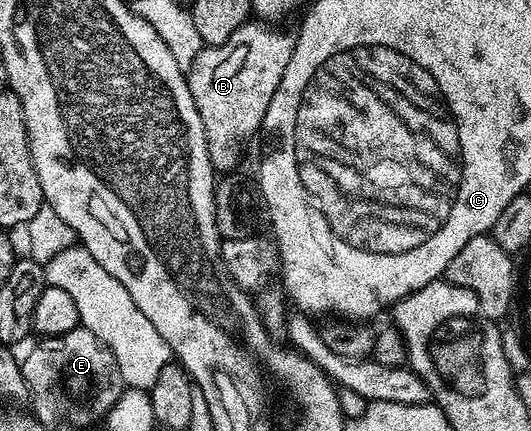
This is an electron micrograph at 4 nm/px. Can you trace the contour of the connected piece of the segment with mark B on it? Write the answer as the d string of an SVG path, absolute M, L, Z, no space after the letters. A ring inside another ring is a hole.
M250 20L240 26L238 32L226 44L204 46L203 50L198 52L192 66L186 70L190 96L194 96L194 104L202 116L212 168L221 175L228 176L233 173L231 170L239 164L240 157L244 154L244 141L254 137L258 132L261 133L264 117L270 108L270 100L274 100L274 92L286 72L286 64L290 64L293 35L279 34L276 30L279 29Z

